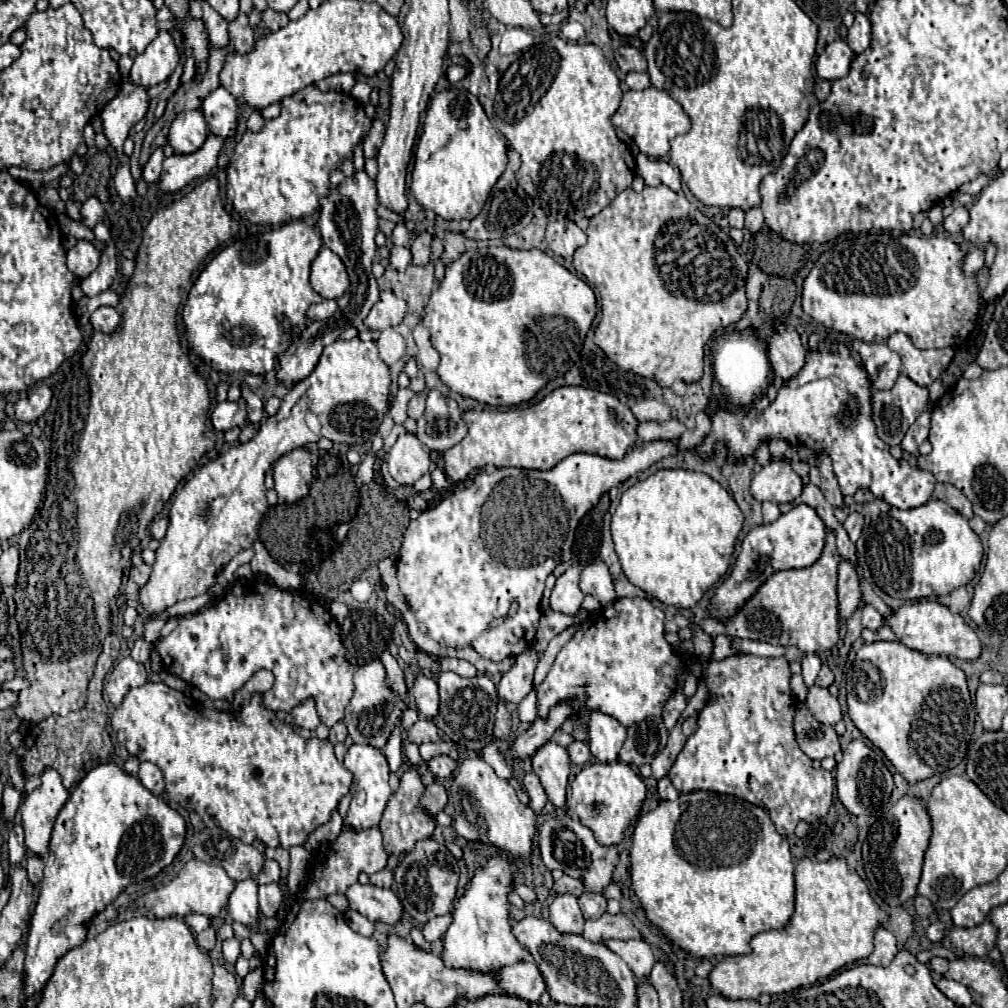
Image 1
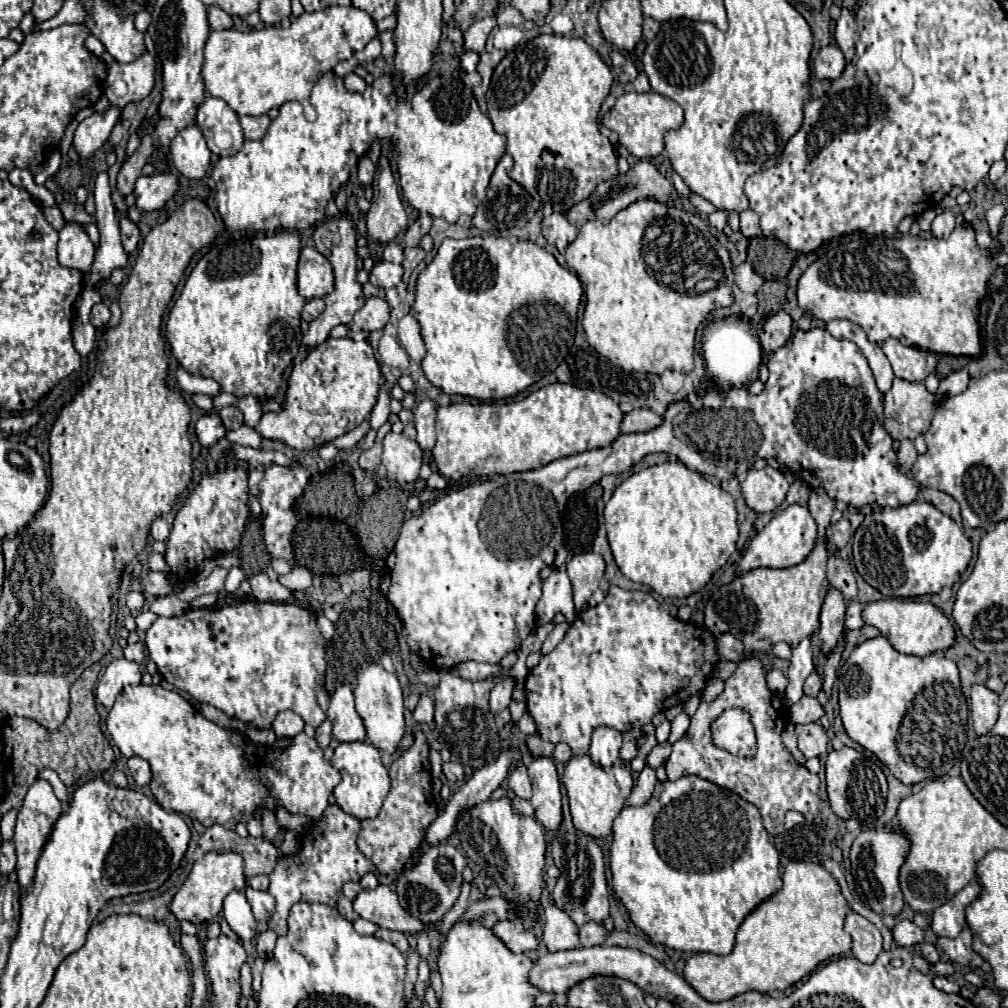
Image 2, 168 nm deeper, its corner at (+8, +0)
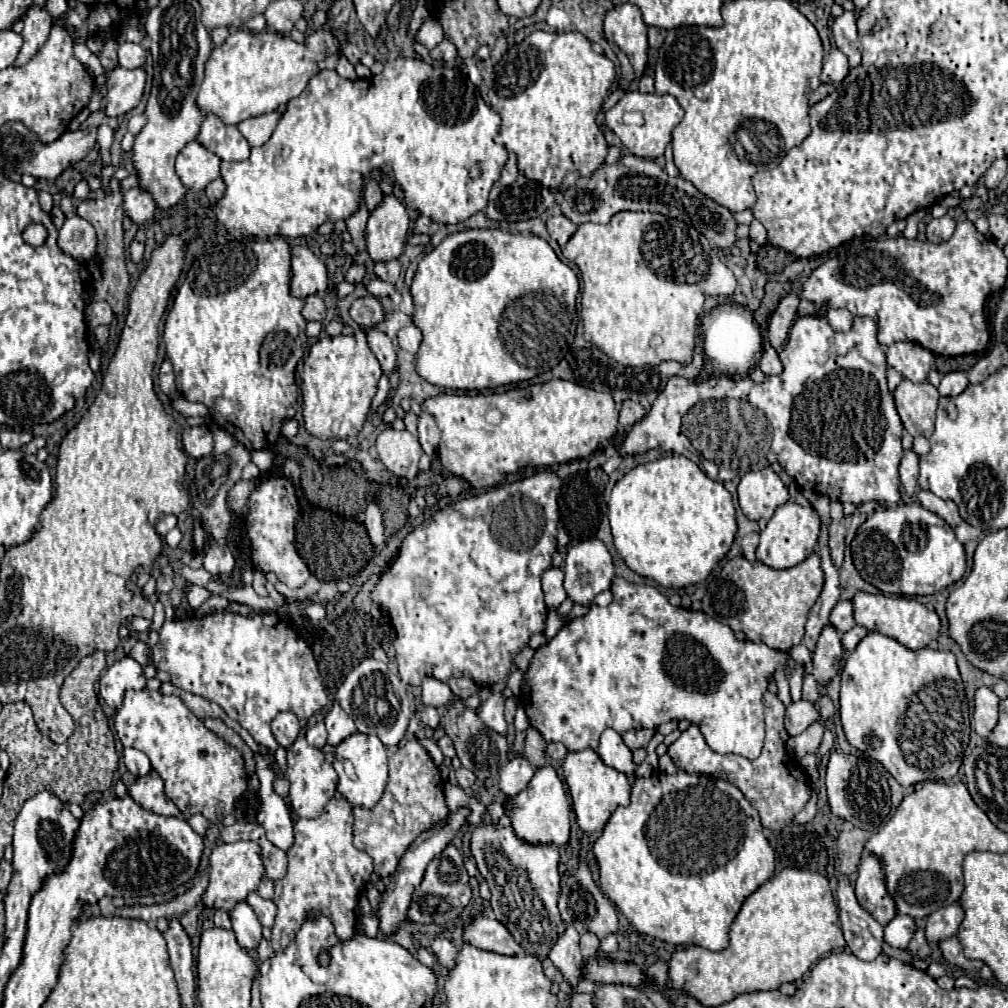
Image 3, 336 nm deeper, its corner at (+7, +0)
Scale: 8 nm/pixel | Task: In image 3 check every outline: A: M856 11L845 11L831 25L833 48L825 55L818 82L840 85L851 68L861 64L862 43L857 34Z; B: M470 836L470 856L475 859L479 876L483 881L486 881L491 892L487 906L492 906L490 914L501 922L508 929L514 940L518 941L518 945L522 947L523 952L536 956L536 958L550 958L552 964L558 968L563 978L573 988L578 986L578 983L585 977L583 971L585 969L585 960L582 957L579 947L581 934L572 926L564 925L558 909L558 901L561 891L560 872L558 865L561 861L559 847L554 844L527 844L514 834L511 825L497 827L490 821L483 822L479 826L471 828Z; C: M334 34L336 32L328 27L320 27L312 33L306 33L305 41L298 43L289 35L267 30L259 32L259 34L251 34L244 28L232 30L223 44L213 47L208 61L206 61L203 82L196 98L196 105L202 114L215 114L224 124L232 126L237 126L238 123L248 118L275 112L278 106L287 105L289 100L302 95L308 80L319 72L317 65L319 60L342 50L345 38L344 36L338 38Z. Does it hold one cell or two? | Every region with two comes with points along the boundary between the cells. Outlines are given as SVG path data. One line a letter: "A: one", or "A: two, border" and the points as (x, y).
A: two, border (833, 46), (842, 52), (851, 67)
B: two, border (567, 926), (553, 943), (547, 956)
C: one

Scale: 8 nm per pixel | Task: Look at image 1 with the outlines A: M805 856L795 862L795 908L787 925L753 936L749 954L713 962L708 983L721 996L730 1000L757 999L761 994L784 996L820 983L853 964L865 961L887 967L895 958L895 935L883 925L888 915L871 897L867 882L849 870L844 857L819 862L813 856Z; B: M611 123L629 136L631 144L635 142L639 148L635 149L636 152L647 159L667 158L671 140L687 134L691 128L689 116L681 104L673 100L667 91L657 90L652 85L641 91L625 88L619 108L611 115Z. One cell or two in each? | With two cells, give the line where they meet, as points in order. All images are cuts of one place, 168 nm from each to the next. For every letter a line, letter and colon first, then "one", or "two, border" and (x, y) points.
A: two, border (882, 925), (873, 933), (873, 948), (865, 960)
B: one

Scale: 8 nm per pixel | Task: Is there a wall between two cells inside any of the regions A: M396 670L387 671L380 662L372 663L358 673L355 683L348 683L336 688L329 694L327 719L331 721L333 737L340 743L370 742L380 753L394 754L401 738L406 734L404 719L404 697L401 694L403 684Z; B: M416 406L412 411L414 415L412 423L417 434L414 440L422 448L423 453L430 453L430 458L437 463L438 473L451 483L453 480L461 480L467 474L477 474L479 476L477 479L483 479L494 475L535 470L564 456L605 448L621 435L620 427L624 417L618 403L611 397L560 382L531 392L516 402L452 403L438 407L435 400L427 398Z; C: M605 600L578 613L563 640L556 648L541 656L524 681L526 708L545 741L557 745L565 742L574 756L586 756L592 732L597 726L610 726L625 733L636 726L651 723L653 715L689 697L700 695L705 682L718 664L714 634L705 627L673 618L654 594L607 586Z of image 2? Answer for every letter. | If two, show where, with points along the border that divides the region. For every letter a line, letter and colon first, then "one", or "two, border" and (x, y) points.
A: two, border (355, 683), (353, 685), (353, 702), (357, 714), (364, 724), (366, 740)
B: two, border (438, 407), (436, 409), (436, 438), (430, 453)
C: one

